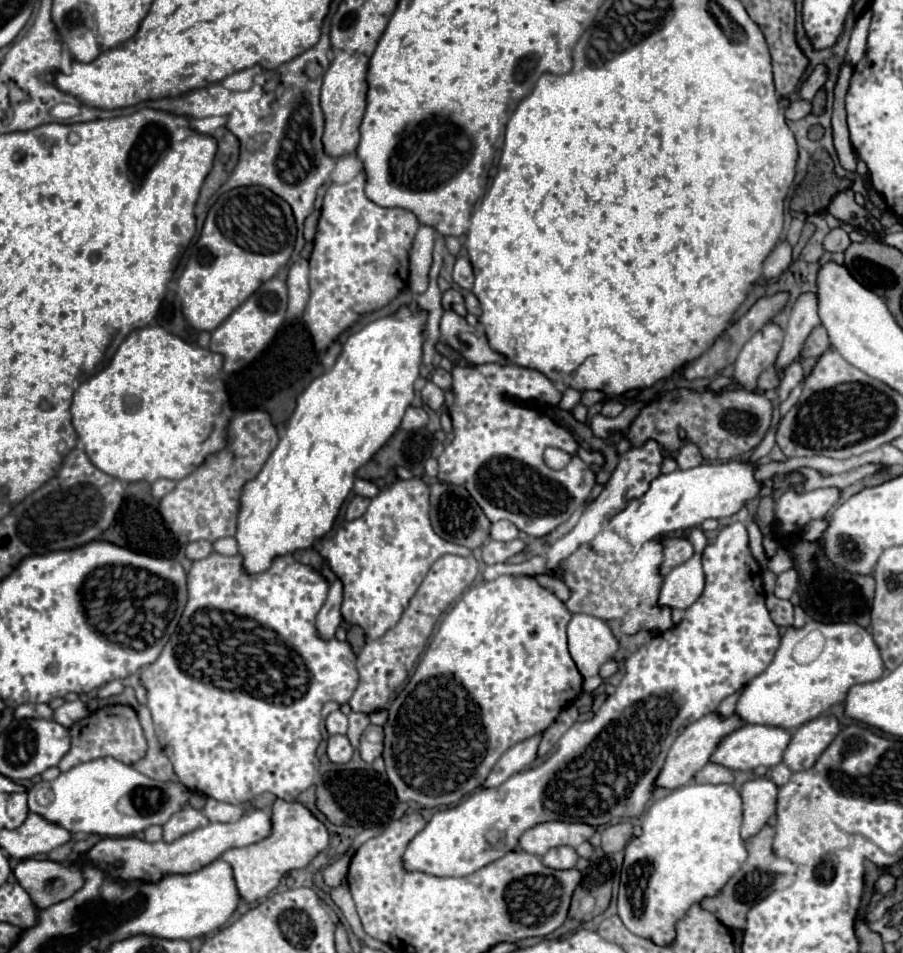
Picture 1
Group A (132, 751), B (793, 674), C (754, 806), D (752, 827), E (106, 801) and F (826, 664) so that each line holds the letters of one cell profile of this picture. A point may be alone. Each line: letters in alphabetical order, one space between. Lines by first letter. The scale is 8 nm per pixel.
A
B F
C D
E

